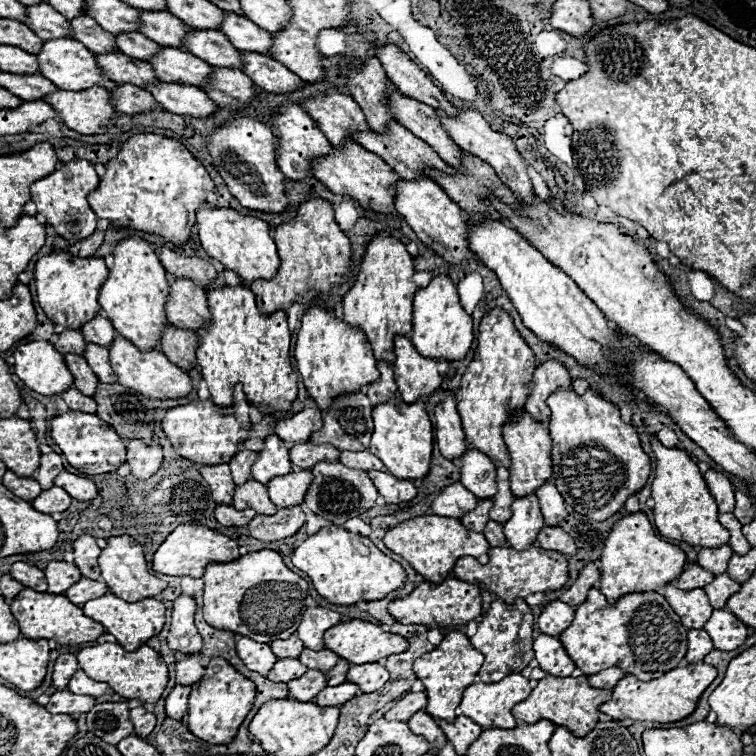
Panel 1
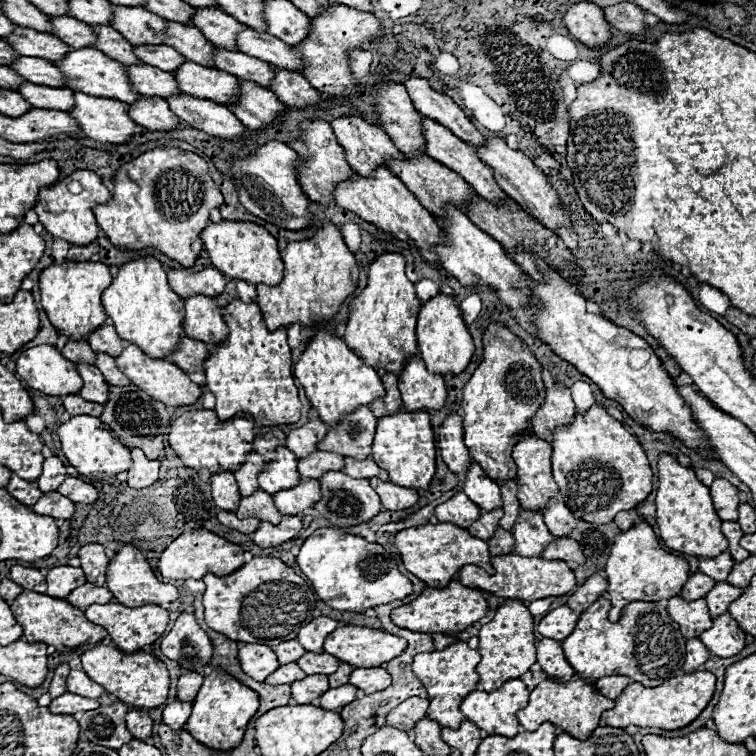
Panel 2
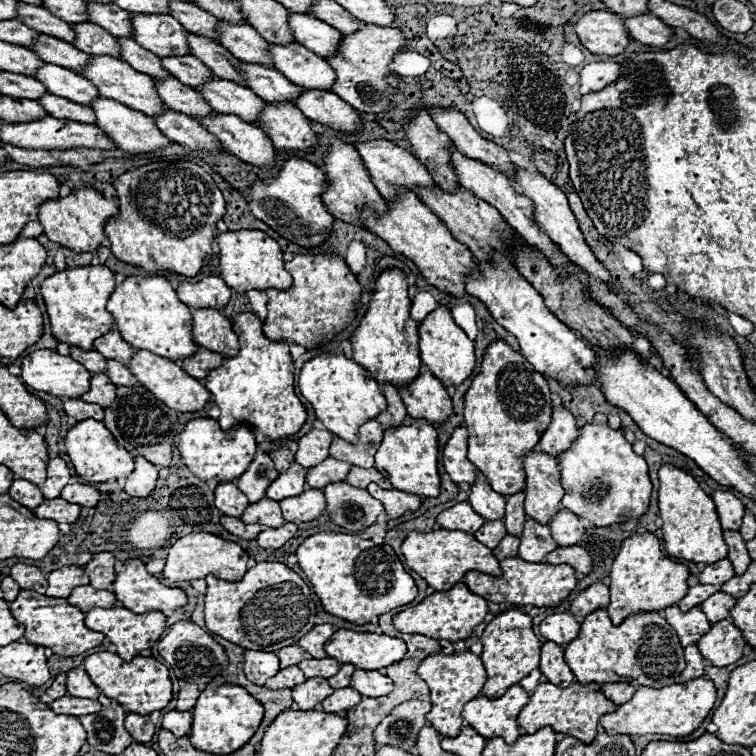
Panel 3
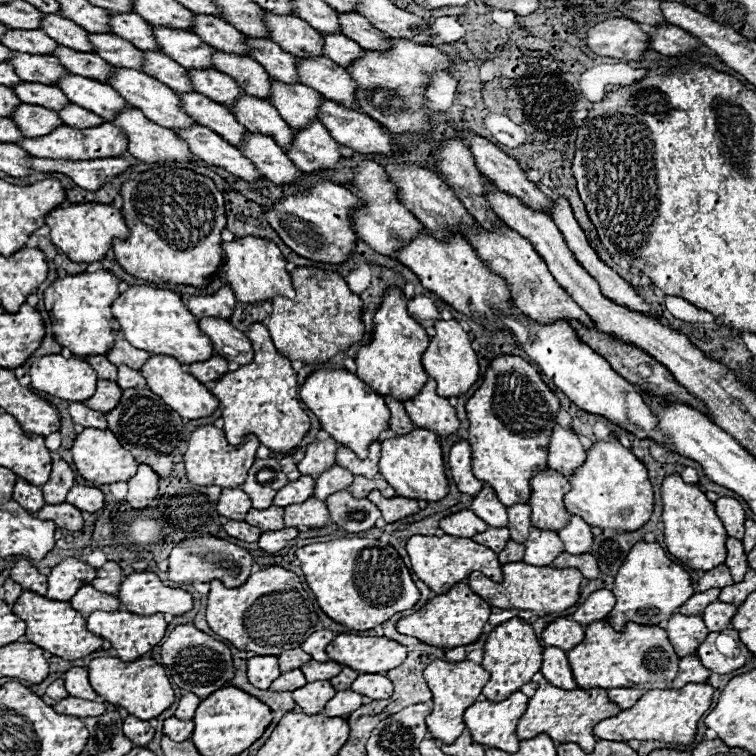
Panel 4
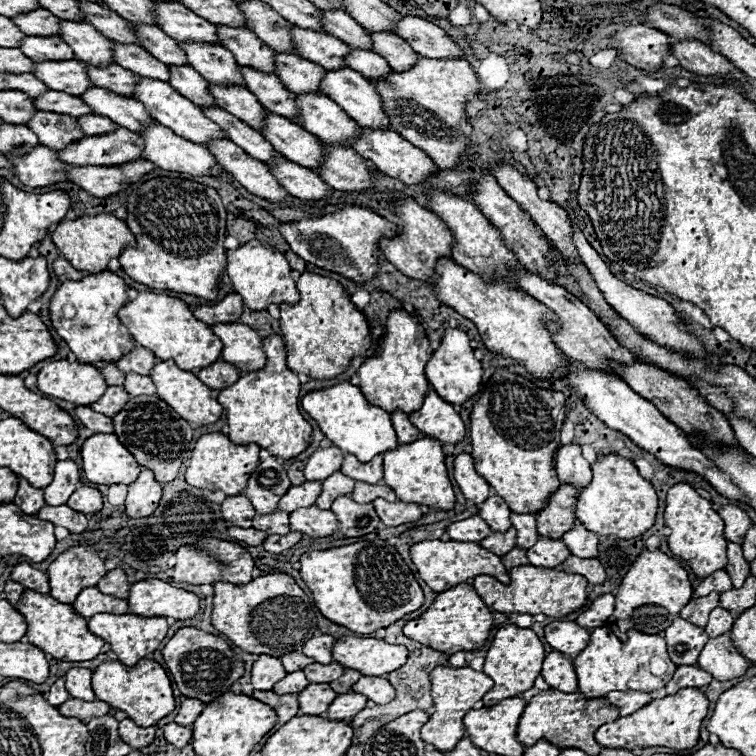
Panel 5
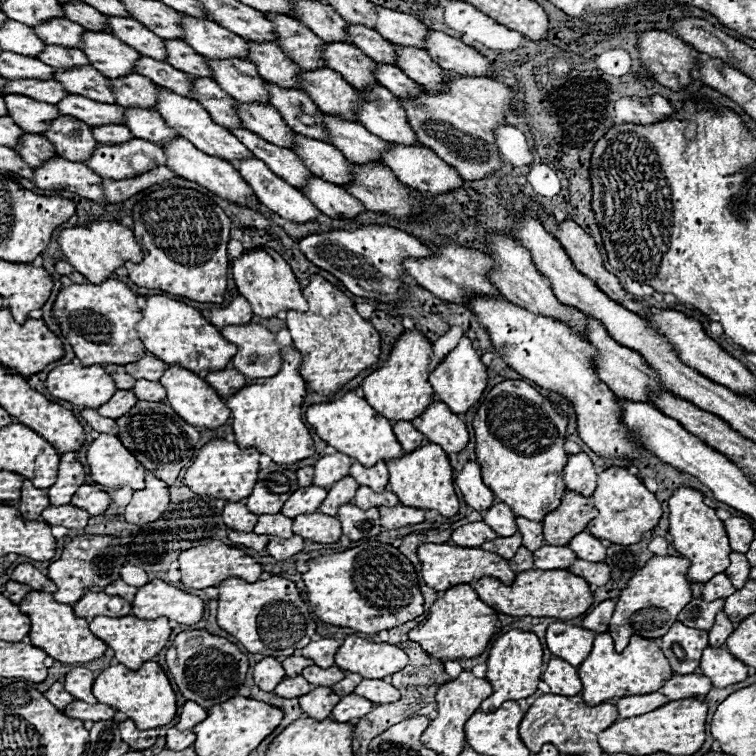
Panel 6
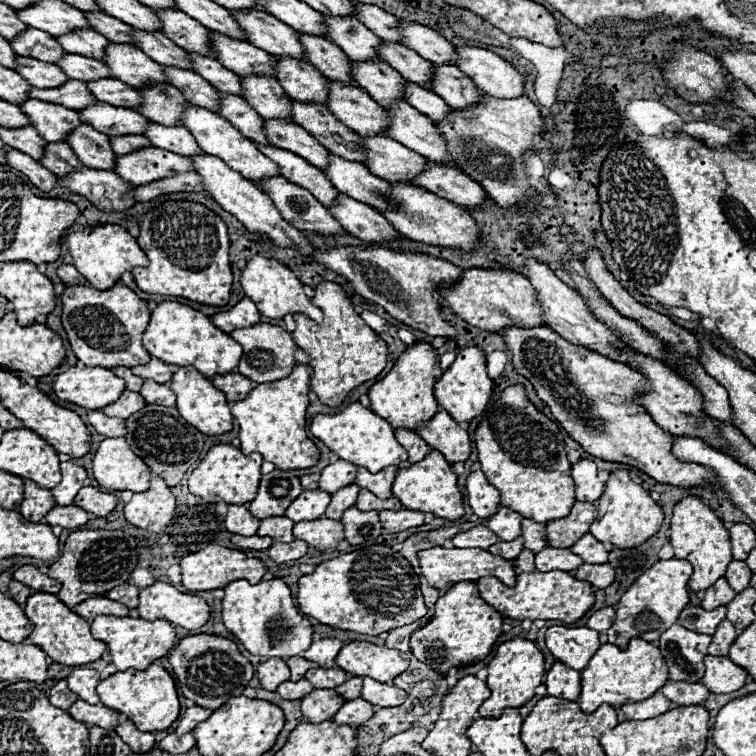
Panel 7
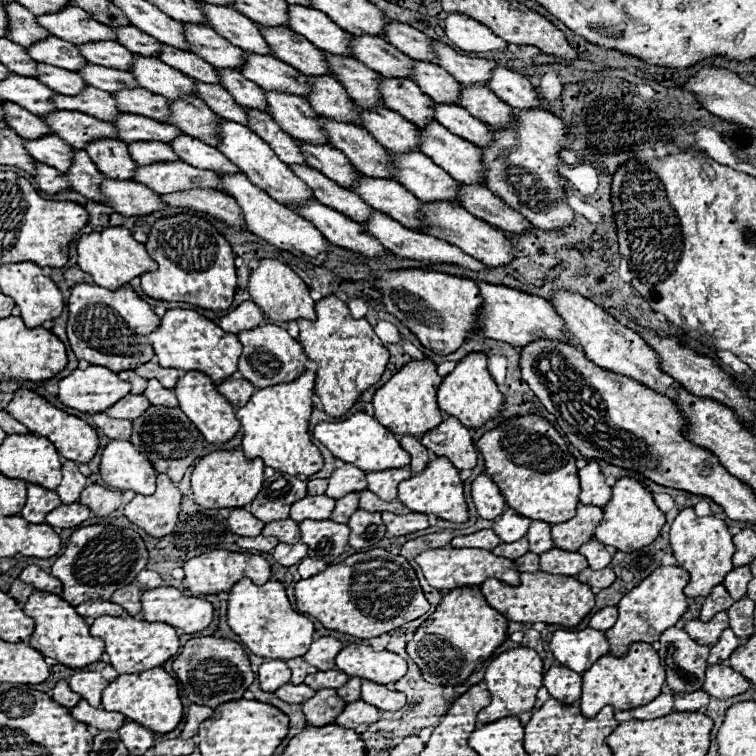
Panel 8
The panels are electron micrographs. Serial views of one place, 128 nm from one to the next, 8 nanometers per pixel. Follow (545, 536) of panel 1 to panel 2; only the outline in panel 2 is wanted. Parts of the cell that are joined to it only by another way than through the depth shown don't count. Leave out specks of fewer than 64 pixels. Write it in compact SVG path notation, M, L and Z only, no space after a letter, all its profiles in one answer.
M556 538L544 552L542 558L546 560L566 560L566 562L576 562L584 564L586 556L582 554L582 548L576 540L570 538Z

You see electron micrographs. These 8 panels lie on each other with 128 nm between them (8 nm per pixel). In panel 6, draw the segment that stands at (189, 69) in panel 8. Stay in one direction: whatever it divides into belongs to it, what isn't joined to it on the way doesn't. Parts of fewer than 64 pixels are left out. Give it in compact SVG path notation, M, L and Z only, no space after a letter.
M108 16L108 24L112 28L112 34L120 38L122 42L130 44L136 48L140 54L150 56L154 60L166 60L168 52L164 46L164 40L150 32L144 24L140 24L134 18L118 18L118 16Z

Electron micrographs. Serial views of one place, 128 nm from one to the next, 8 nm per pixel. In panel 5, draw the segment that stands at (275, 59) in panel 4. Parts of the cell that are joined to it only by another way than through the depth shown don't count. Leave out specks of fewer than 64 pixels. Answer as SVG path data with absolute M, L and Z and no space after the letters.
M278 54L276 56L276 74L282 80L282 84L286 84L286 88L290 92L324 94L320 88L324 72L326 70L322 66L308 62L300 56L292 56L292 54Z

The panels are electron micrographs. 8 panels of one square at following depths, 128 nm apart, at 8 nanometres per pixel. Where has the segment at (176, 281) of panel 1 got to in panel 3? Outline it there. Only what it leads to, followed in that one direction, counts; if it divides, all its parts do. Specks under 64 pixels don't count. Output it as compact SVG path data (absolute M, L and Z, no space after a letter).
M202 308L194 310L192 320L194 320L192 336L196 344L202 344L204 348L214 348L214 352L222 352L224 358L238 354L240 342L238 336L232 332L232 324L226 316L222 316L216 310Z

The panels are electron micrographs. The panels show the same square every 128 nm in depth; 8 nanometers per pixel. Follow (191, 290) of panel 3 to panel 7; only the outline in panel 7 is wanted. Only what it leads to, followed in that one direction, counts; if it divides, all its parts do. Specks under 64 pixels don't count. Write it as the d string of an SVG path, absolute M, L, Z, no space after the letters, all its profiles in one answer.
M242 298L228 312L220 312L220 314L212 316L212 322L224 332L232 332L238 328L250 328L250 326L258 324L260 312L256 312L256 304L250 298Z

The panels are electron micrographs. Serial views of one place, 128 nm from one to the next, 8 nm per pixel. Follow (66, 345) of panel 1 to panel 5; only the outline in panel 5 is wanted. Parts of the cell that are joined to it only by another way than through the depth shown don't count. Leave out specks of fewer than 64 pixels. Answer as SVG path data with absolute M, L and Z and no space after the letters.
M96 362L94 366L100 368L100 372L104 374L108 384L114 384L114 386L122 386L124 384L124 372L120 372L116 364L112 364L112 362Z

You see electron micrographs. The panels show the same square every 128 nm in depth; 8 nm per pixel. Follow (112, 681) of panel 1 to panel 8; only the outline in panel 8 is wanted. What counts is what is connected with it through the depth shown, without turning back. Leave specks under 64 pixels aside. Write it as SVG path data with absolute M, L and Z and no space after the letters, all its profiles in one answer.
M152 668L140 674L122 674L110 682L102 692L102 706L108 712L120 712L126 718L142 724L144 728L166 734L172 732L182 720L182 700L176 680L164 668Z

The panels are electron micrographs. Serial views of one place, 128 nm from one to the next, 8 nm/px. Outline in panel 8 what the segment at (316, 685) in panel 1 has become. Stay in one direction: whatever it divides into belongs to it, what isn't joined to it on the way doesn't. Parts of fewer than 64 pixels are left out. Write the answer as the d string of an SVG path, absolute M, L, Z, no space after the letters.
M318 690L314 698L302 704L304 716L310 726L326 726L336 720L336 716L346 708L346 702L338 698L336 690Z

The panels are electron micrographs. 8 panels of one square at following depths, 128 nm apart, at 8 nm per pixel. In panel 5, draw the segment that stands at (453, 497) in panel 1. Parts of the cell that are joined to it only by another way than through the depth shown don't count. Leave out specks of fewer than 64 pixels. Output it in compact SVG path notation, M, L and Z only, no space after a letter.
M470 516L462 522L454 522L448 530L450 540L462 540L462 542L480 542L486 536L490 536L490 526L480 516Z

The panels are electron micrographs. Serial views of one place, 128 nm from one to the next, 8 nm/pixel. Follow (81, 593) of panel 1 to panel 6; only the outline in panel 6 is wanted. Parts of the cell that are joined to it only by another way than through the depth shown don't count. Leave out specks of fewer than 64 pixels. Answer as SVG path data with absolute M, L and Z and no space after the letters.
M88 592L76 604L74 612L80 618L92 620L94 616L128 616L130 604L120 596L108 596L104 592Z

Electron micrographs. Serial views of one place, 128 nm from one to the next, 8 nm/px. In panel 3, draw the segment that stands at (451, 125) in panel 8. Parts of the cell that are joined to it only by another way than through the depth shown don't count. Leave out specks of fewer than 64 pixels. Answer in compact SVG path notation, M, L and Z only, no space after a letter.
M294 12L290 16L290 30L294 32L298 44L310 48L312 52L318 52L322 58L334 56L334 52L338 52L338 44L342 42L342 34L336 28L314 16Z

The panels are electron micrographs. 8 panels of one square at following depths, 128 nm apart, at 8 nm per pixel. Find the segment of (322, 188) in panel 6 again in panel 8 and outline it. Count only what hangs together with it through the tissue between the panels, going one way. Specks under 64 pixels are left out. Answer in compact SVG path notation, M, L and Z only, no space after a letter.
M374 212L374 214L370 216L370 220L364 222L362 226L364 226L364 230L366 230L368 234L372 234L374 238L378 238L380 244L382 244L386 250L394 252L394 254L400 256L400 258L410 258L410 260L418 260L418 262L426 262L426 264L444 264L444 262L448 262L448 264L456 264L456 266L462 266L464 270L474 270L474 272L480 272L480 270L490 268L490 266L482 264L480 260L472 258L470 254L464 254L460 248L456 248L456 246L452 246L452 244L448 244L448 242L444 242L444 240L438 240L438 238L434 238L434 236L426 236L426 234L418 232L418 230L414 232L414 230L410 230L410 228L398 224L396 220L392 220L390 216L386 216L386 214L382 214L382 212Z

